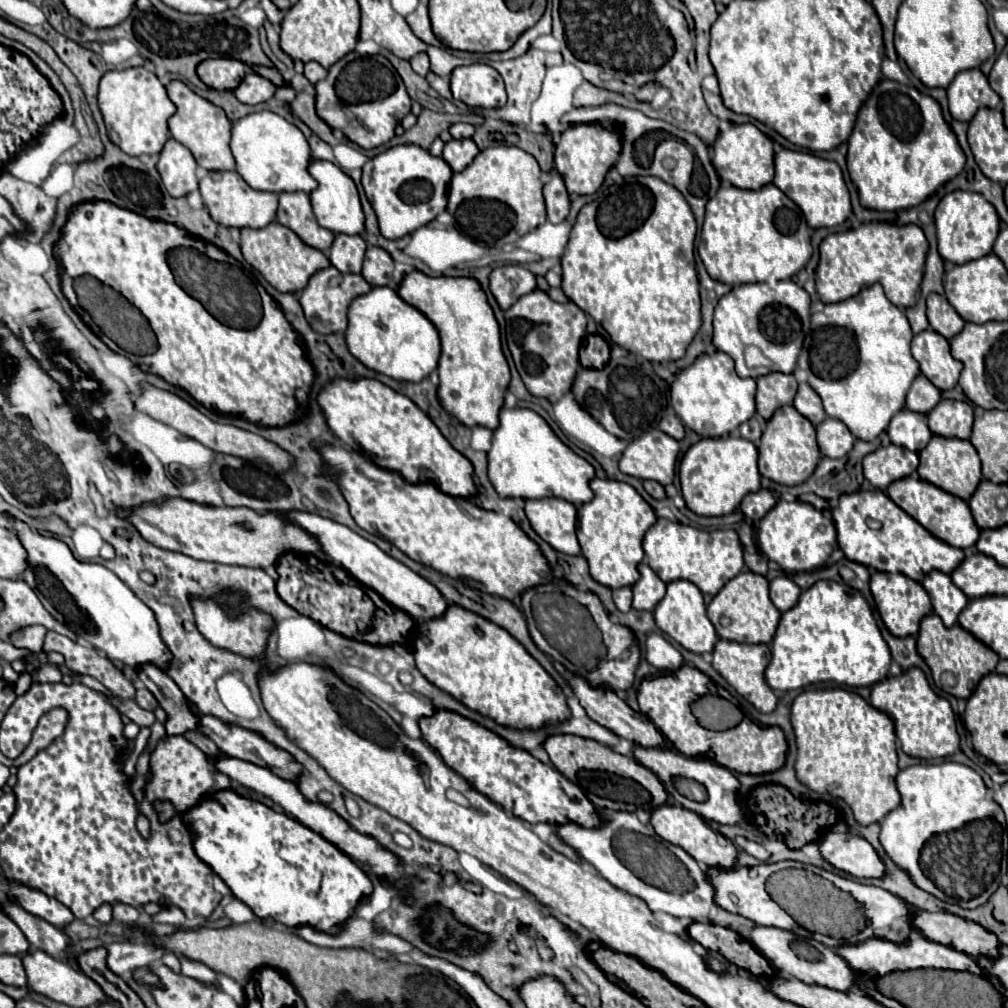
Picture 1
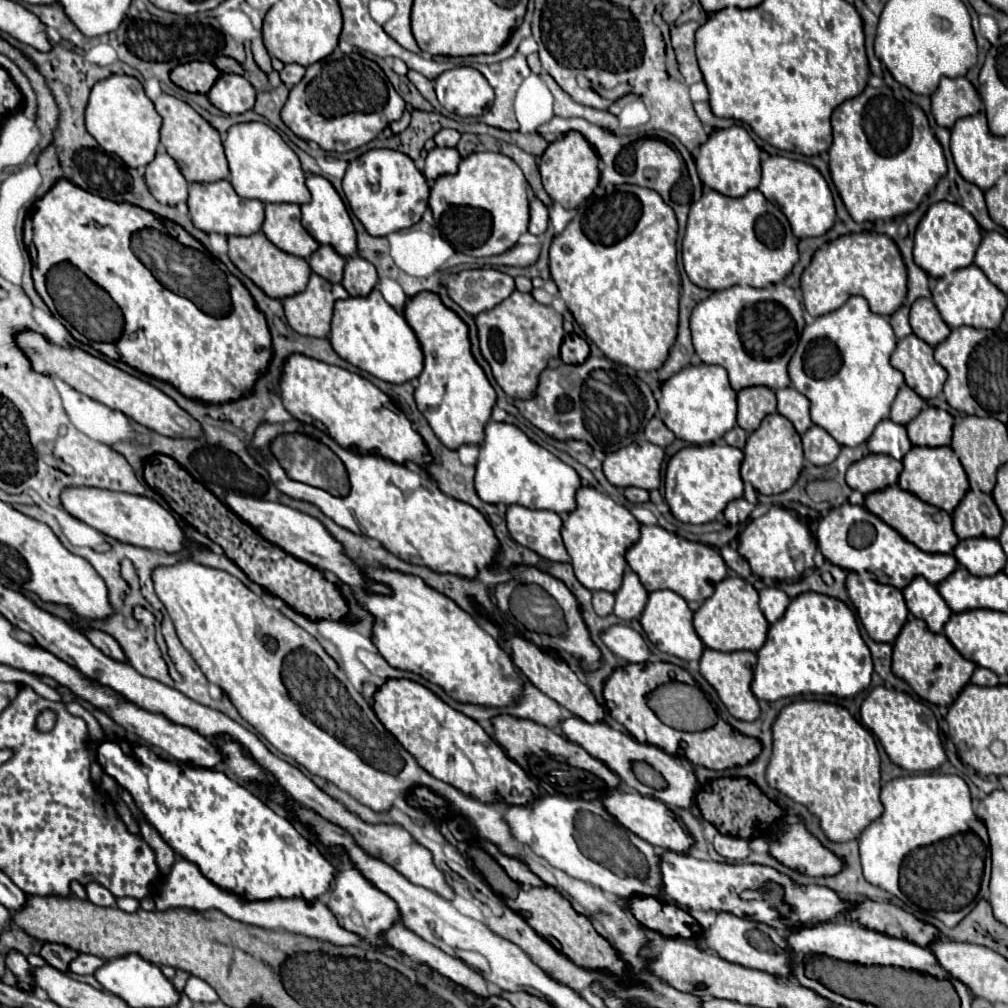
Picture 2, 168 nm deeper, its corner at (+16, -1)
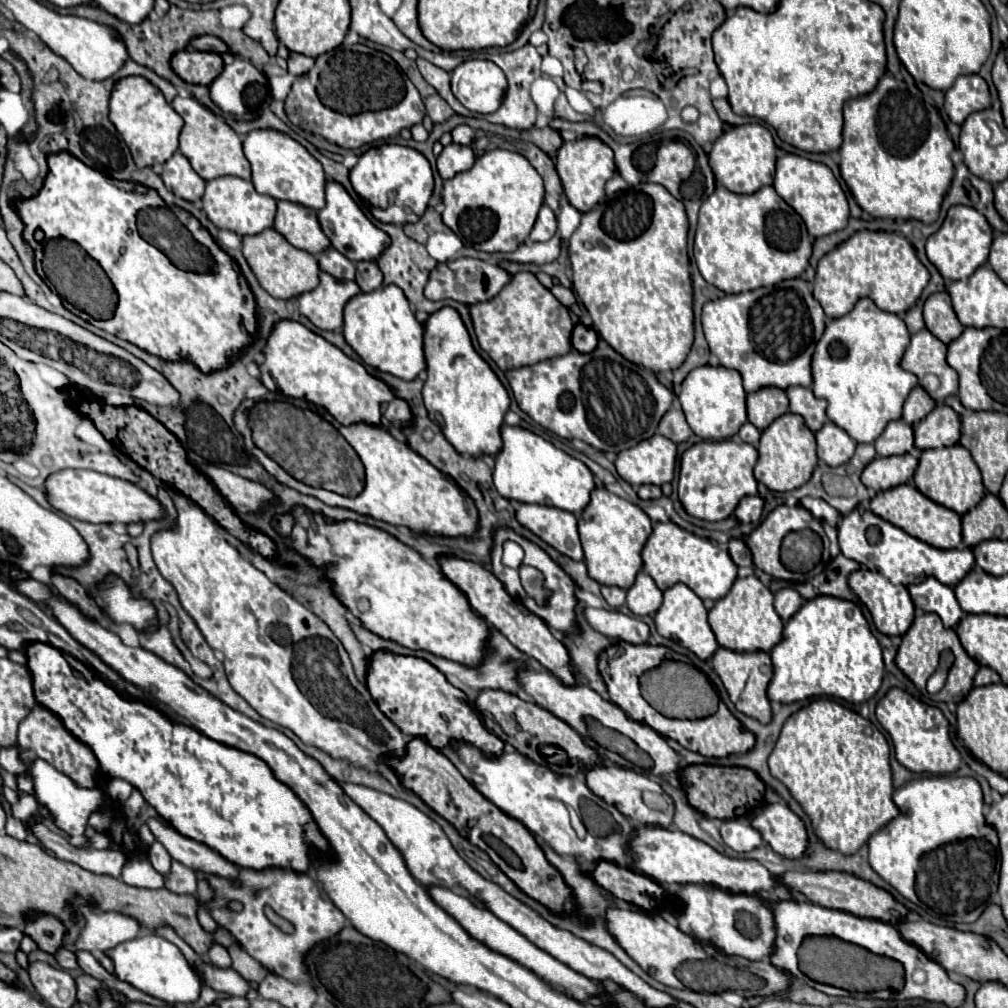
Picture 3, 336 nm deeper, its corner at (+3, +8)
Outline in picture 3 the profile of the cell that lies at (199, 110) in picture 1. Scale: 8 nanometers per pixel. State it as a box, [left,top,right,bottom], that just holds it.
[171,96,251,180]

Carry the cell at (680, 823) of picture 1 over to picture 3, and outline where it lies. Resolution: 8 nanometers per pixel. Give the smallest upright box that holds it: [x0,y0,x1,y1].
[587,766,673,828]

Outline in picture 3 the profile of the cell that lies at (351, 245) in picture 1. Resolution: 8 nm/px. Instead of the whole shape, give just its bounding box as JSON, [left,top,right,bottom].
[319,246,355,280]

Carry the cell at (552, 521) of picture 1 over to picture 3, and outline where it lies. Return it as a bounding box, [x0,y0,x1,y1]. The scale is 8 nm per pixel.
[517,504,583,560]

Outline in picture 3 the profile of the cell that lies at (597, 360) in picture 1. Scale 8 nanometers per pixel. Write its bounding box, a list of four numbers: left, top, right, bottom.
[573,324,597,352]

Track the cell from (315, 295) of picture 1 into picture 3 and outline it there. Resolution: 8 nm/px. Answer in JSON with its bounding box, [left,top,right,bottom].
[297,272,359,332]

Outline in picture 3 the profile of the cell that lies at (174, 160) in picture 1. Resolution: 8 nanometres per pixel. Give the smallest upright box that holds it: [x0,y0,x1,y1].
[161,152,205,202]

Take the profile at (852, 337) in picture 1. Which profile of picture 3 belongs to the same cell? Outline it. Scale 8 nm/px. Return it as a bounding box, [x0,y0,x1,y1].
[811,298,917,442]

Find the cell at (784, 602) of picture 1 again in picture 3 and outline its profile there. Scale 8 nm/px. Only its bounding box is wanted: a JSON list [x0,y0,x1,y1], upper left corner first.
[775,588,803,620]

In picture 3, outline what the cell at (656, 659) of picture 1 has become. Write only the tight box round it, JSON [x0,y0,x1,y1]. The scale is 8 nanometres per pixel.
[585,608,651,644]

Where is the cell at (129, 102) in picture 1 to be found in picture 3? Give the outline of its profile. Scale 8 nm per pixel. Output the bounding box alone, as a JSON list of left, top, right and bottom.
[109,76,183,168]

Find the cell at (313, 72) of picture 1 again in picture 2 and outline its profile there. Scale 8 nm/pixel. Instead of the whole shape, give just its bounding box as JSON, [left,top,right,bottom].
[280,63,304,89]

